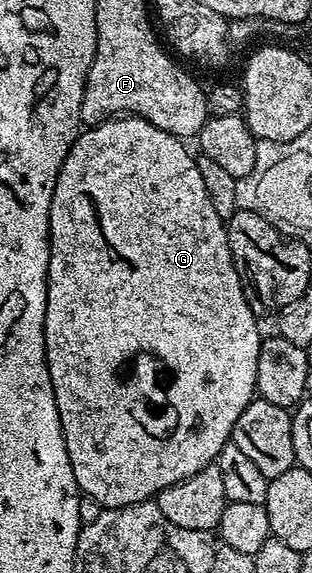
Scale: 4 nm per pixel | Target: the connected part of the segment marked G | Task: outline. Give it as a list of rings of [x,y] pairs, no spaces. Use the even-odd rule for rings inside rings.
[[[123,114],[117,118],[103,120],[100,124],[87,127],[79,131],[73,146],[68,150],[68,158],[64,158],[64,166],[60,166],[60,174],[56,178],[56,186],[52,194],[52,206],[50,207],[50,261],[48,262],[48,278],[46,279],[46,313],[44,314],[44,342],[46,343],[46,361],[48,362],[48,374],[52,378],[52,390],[56,394],[56,410],[60,414],[60,426],[64,434],[64,442],[68,450],[68,458],[72,462],[72,474],[76,474],[78,491],[83,496],[96,498],[103,509],[123,508],[129,504],[138,504],[141,500],[149,500],[157,497],[159,492],[168,486],[196,474],[196,470],[204,470],[204,466],[215,463],[220,450],[225,444],[231,443],[236,426],[236,418],[244,414],[250,401],[255,399],[258,387],[256,386],[256,362],[260,358],[260,346],[264,339],[263,333],[258,333],[259,317],[250,309],[248,298],[244,298],[244,290],[240,278],[236,274],[236,266],[232,262],[232,254],[228,250],[228,238],[226,226],[212,207],[212,201],[208,199],[208,190],[204,190],[204,178],[200,178],[198,161],[185,148],[183,141],[177,136],[160,130],[160,126],[152,126],[139,116]]]

